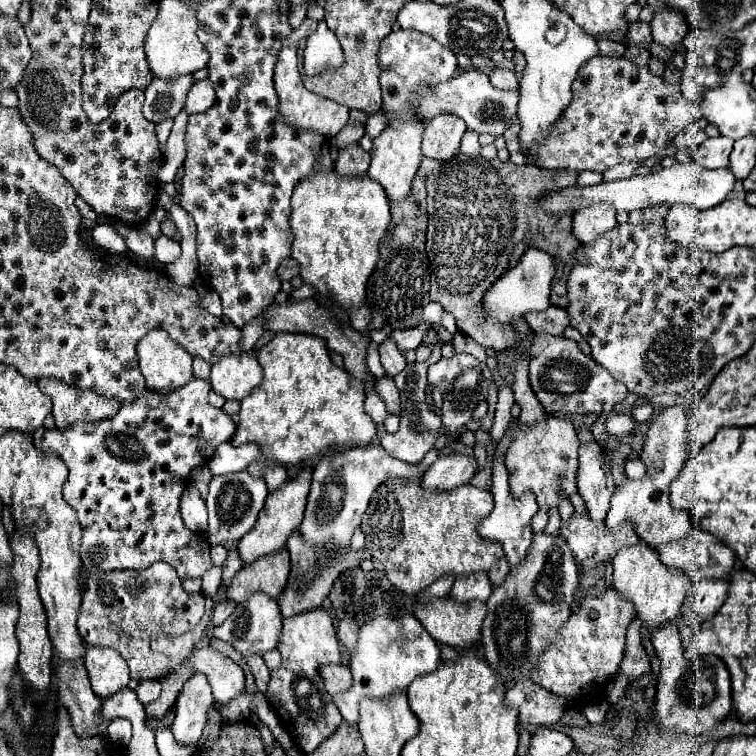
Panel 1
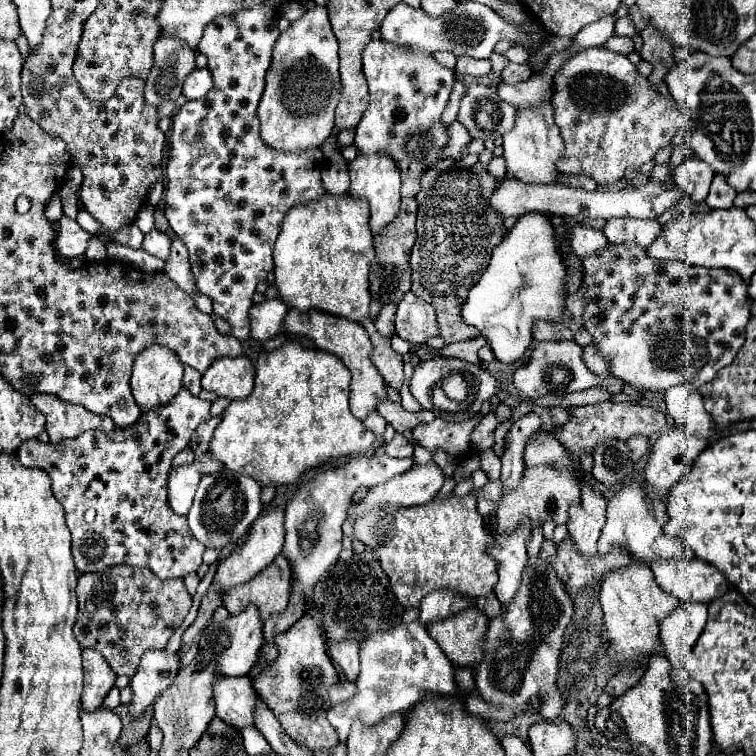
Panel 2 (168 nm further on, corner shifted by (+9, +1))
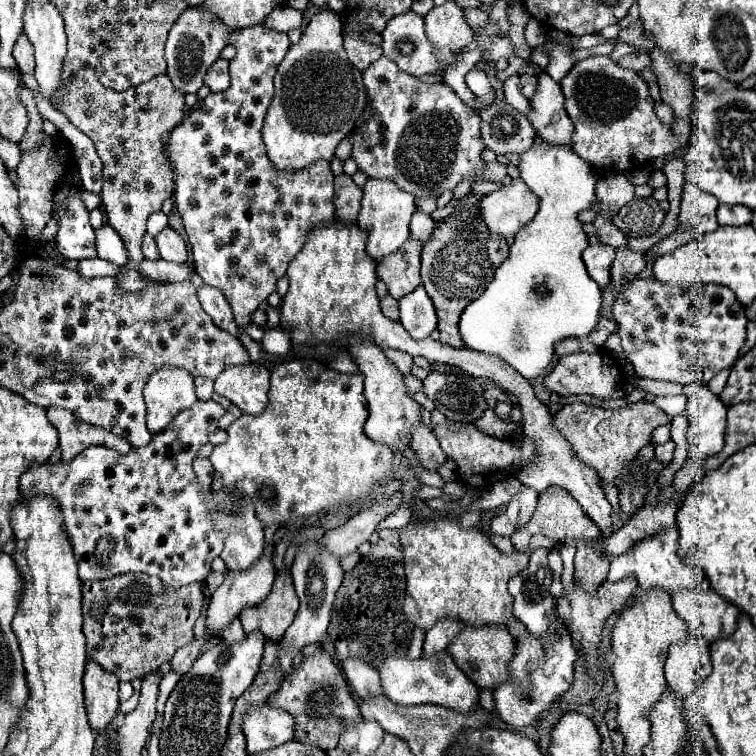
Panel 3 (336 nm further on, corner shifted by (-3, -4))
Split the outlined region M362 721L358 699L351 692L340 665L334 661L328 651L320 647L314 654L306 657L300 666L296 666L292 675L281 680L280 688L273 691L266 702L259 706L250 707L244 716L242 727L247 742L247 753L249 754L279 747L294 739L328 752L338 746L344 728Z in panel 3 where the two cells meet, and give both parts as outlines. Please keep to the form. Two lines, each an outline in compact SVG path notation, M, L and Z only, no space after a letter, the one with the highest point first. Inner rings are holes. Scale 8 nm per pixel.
M322 647L315 651L314 654L306 657L300 666L296 666L292 675L283 678L280 688L269 695L266 703L270 707L287 711L288 714L292 715L296 722L295 741L301 741L301 743L308 743L310 746L319 747L320 750L325 752L338 746L339 738L344 728L363 721L358 699L351 692L351 688L349 688L340 665Z
M266 702L250 707L243 720L243 733L247 742L247 753L260 753L279 747L295 739L296 722L287 711L270 707Z

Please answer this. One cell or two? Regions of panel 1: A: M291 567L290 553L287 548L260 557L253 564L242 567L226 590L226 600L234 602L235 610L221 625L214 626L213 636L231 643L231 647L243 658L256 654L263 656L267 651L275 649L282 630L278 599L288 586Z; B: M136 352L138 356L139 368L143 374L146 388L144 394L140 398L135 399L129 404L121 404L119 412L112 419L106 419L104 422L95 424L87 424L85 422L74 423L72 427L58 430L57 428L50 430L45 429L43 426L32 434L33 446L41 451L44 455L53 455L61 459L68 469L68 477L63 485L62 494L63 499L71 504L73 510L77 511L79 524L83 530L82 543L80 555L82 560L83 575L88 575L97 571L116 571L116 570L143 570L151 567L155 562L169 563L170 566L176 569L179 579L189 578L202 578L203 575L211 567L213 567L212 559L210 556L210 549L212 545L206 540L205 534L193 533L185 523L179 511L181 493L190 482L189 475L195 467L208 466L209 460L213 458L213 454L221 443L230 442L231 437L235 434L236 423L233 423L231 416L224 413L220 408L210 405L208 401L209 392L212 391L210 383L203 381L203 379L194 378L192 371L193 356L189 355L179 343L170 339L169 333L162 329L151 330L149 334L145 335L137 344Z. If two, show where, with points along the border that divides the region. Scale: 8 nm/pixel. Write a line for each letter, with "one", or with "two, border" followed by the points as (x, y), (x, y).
A: two, border (277, 600), (269, 594), (256, 591), (245, 602), (235, 605)
B: two, border (193, 379), (178, 388), (161, 392), (148, 390), (146, 387)

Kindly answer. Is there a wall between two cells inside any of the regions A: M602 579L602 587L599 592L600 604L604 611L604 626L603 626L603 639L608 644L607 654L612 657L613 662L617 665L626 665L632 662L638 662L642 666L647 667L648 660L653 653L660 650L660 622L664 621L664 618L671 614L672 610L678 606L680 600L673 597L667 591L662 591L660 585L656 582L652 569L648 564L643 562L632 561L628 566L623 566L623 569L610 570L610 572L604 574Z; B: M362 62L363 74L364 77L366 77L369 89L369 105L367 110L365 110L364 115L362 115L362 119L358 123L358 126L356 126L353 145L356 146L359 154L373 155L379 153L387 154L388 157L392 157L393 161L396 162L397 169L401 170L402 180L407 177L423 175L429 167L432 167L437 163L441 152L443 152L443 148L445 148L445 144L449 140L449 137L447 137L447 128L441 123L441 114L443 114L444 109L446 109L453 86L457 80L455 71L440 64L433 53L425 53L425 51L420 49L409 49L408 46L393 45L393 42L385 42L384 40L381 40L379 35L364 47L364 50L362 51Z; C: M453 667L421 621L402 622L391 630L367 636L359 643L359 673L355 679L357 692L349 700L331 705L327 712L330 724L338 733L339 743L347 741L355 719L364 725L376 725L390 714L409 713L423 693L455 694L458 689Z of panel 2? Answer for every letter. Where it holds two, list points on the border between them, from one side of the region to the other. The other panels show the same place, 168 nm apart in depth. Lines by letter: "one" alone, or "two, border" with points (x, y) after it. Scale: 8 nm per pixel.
A: one
B: one
C: one

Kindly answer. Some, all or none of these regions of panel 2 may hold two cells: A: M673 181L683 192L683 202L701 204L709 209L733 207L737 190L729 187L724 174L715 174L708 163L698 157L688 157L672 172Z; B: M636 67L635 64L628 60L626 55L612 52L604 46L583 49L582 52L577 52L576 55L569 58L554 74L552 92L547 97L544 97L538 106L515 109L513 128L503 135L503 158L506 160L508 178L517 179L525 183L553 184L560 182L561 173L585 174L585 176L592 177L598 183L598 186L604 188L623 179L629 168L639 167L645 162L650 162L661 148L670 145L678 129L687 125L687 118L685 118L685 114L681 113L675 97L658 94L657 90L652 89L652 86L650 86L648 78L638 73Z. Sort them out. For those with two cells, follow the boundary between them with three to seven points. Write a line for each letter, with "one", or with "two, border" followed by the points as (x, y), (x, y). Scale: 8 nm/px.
A: two, border (715, 174), (711, 179), (704, 204)
B: two, border (552, 92), (554, 122), (563, 141), (562, 152), (555, 163), (560, 173)

